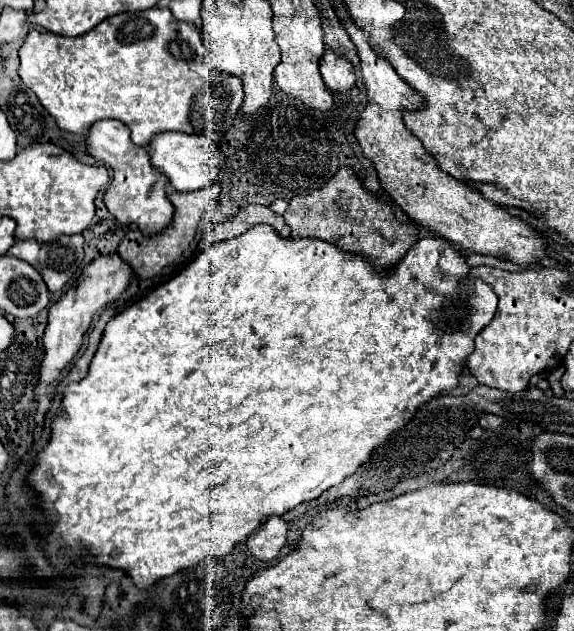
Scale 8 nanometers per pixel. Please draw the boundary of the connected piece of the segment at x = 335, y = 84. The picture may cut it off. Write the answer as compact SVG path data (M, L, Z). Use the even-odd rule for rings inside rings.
M326 46L324 56L320 58L320 74L322 74L324 84L330 90L342 92L342 90L348 90L348 88L354 86L354 68L352 68L352 64L346 58L332 52L330 46Z

